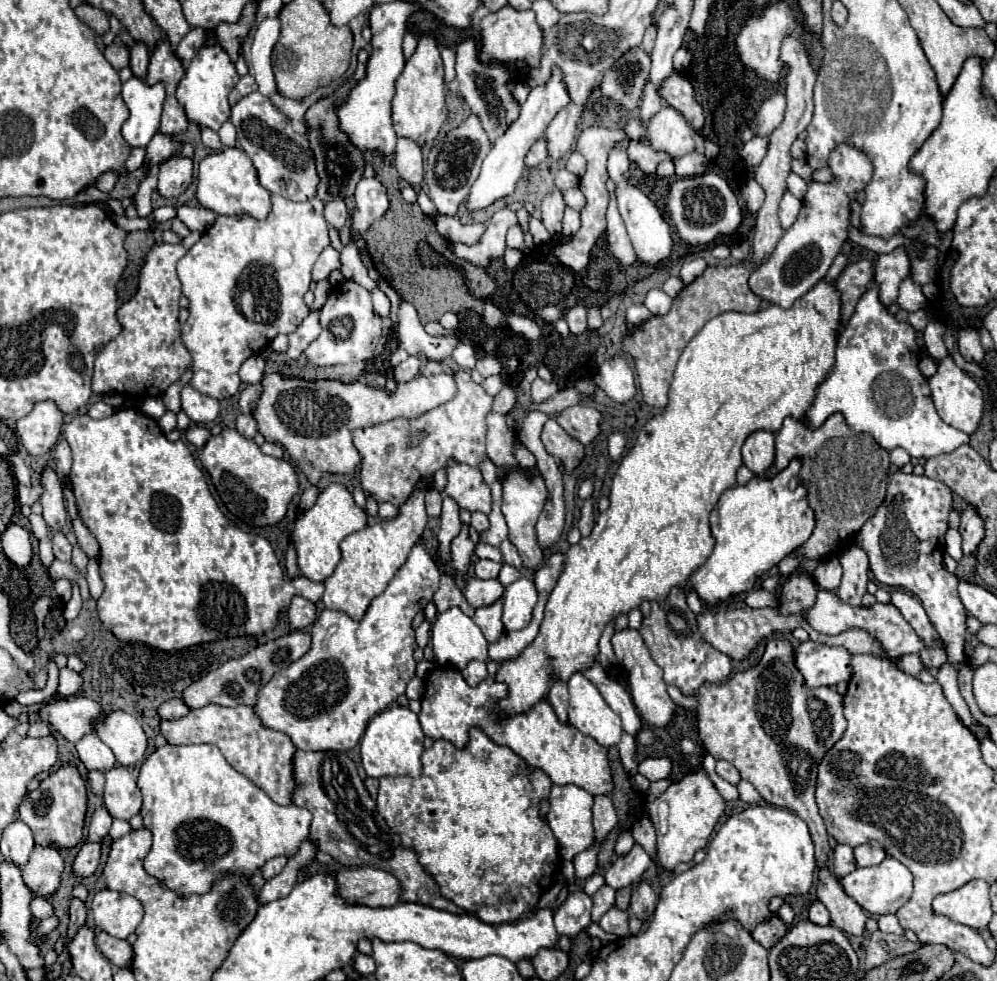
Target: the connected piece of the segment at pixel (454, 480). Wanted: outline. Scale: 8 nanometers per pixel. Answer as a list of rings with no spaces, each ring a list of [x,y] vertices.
[[[454,459],[446,463],[444,493],[452,497],[462,509],[490,513],[490,507],[492,507],[490,487],[482,479],[482,473],[466,463],[460,463]]]

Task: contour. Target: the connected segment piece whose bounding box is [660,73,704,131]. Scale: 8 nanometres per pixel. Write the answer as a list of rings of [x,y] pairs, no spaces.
[[[672,73],[670,79],[666,79],[666,83],[662,85],[660,97],[670,107],[674,107],[678,113],[682,113],[692,129],[696,129],[696,131],[702,129],[704,113],[702,113],[702,107],[698,105],[698,101],[694,99],[694,89],[686,77]]]

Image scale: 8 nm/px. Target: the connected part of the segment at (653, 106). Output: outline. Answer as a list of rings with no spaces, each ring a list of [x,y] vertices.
[[[646,83],[646,91],[644,91],[644,97],[642,97],[642,105],[640,105],[640,123],[642,125],[648,125],[648,121],[652,119],[654,113],[658,113],[662,109],[662,99],[658,97],[658,93],[654,91],[654,87],[650,87],[650,83]]]

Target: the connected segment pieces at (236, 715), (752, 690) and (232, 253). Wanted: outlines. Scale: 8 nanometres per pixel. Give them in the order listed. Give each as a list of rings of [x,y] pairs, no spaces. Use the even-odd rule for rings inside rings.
[[[206,705],[202,709],[192,709],[186,717],[174,723],[160,723],[160,733],[172,745],[192,745],[192,743],[212,743],[216,745],[226,761],[254,785],[266,791],[270,799],[278,805],[290,805],[290,791],[294,791],[294,779],[290,779],[290,755],[296,747],[290,743],[288,735],[270,731],[258,723],[252,707],[222,707]]]
[[[770,639],[760,663],[744,673],[732,675],[726,683],[706,683],[698,691],[698,733],[706,747],[706,751],[718,761],[724,759],[732,763],[744,781],[752,783],[762,799],[770,805],[784,807],[794,811],[810,829],[814,847],[816,847],[816,867],[818,867],[818,885],[816,885],[816,899],[830,911],[832,925],[842,929],[848,935],[862,935],[866,913],[864,909],[846,895],[840,879],[830,873],[828,869],[828,833],[826,825],[818,813],[814,801],[816,789],[816,769],[826,751],[844,735],[846,719],[842,713],[842,695],[830,687],[818,687],[814,691],[806,691],[802,687],[802,679],[798,679],[798,669],[794,667],[794,649],[786,639]]]
[[[272,195],[272,211],[264,221],[250,217],[216,217],[216,223],[178,261],[182,295],[186,295],[190,301],[190,317],[182,325],[182,343],[194,359],[190,385],[196,391],[218,401],[236,395],[240,389],[240,365],[248,357],[260,355],[260,351],[264,351],[278,333],[292,333],[306,319],[310,309],[304,303],[304,293],[310,289],[310,271],[318,255],[330,245],[326,219],[322,219],[322,207],[324,203],[320,199],[296,203],[280,195]],[[246,287],[256,297],[256,309],[252,317],[246,317],[240,311],[240,293]]]

